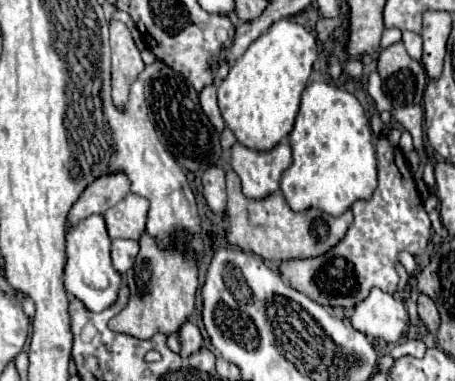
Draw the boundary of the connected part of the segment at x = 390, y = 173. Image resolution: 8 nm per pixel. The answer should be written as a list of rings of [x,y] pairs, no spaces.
[[[380,137],[376,143],[378,155],[378,187],[370,201],[356,201],[352,205],[354,223],[350,225],[344,241],[316,259],[282,261],[278,271],[294,289],[308,293],[314,301],[328,309],[344,309],[362,301],[376,285],[386,293],[394,293],[398,285],[398,273],[394,263],[398,251],[406,249],[412,255],[420,255],[430,237],[430,219],[422,207],[420,195],[414,185],[414,177],[406,165],[402,151]]]

